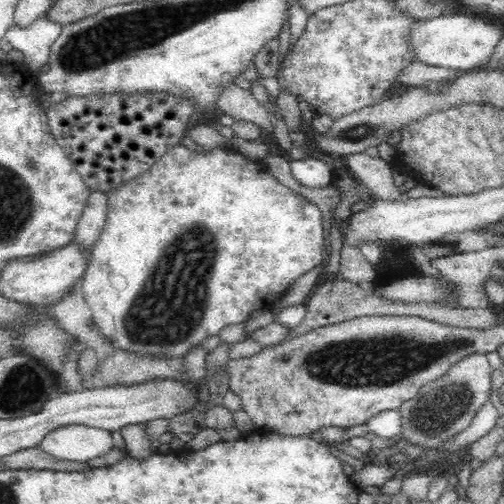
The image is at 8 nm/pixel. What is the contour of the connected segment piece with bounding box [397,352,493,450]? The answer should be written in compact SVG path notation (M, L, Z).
M470 354L456 364L450 366L446 374L438 380L428 382L418 390L419 396L412 398L399 409L402 415L402 428L398 438L406 438L411 444L424 446L425 450L435 448L463 430L471 423L474 415L489 402L491 376L493 368L490 367L486 354Z

